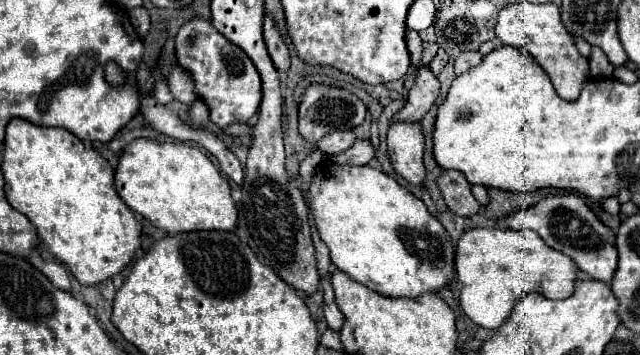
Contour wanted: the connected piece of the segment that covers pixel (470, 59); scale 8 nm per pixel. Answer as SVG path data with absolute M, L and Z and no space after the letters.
M463 52L457 60L455 60L455 74L457 76L461 76L461 74L465 74L467 70L471 70L471 68L475 68L479 62L481 62L481 54L479 52Z

